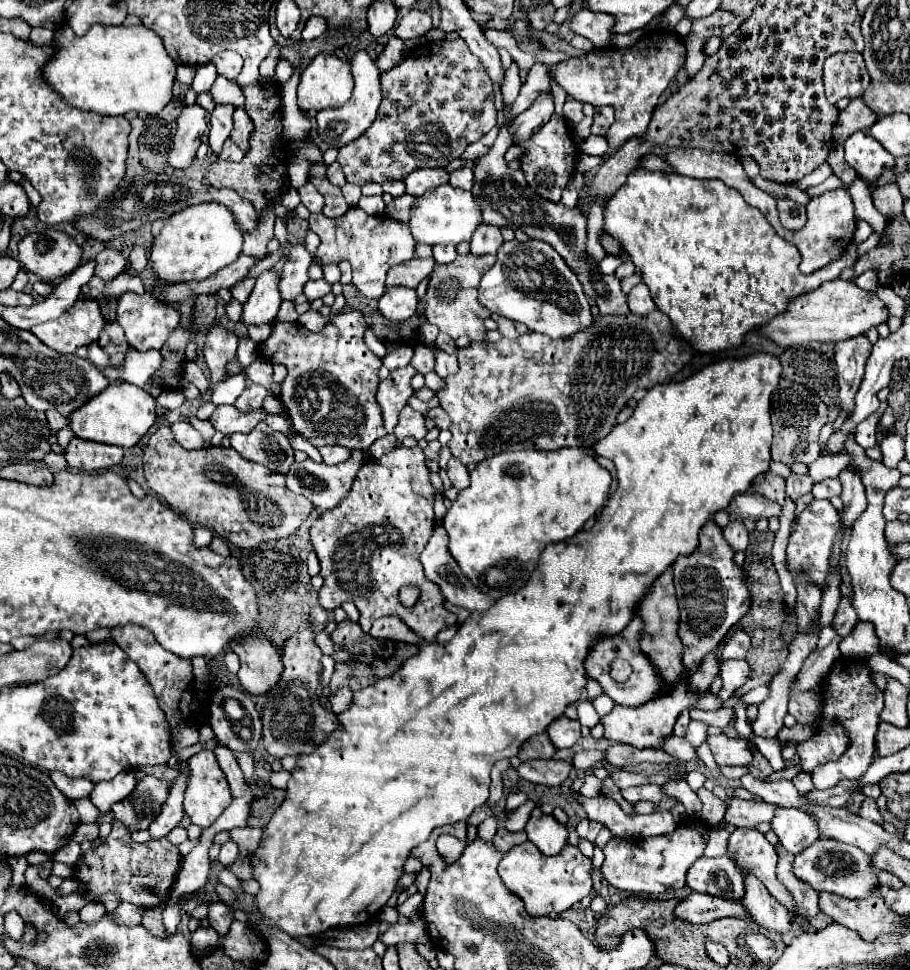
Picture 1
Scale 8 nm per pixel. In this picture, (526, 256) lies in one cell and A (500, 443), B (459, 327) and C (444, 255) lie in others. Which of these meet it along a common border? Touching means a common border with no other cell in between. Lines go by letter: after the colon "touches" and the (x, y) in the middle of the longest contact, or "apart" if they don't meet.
A: touches (561, 339)
B: touches (479, 286)
C: apart

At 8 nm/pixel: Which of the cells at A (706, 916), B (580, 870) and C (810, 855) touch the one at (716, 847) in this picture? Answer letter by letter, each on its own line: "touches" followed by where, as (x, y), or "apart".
A: apart
B: apart
C: apart

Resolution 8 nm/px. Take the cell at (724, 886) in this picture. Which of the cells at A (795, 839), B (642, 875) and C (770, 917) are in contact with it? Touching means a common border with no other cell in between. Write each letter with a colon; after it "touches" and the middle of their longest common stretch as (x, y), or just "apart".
A: apart
B: touches (690, 867)
C: touches (743, 882)

